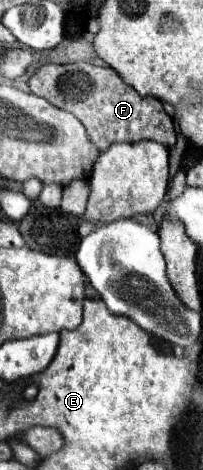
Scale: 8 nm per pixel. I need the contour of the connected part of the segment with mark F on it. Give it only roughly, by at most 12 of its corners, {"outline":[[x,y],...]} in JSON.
{"outline":[[43,64],[31,92],[105,152],[175,144],[173,118],[113,68]]}

